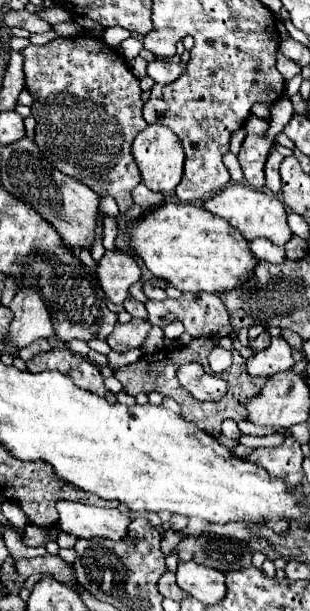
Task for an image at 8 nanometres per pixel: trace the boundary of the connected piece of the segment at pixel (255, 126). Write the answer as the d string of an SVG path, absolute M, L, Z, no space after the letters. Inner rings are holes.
M251 114L243 128L245 128L247 134L261 134L261 132L265 132L269 128L269 120L263 120L263 118L257 118L255 114Z

